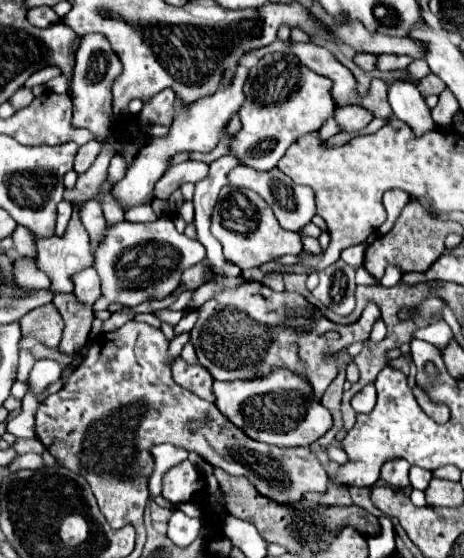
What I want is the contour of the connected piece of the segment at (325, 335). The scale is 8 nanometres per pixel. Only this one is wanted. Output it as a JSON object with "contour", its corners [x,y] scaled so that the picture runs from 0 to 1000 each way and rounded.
{"contour":[[[522,505],[513,516],[491,516],[466,523],[431,556],[427,577],[409,595],[409,609],[422,624],[427,649],[448,659],[461,681],[539,681],[552,674],[569,674],[578,659],[629,659],[634,667],[655,667],[672,695],[681,695],[681,710],[694,710],[698,699],[728,670],[724,631],[746,627],[763,613],[789,613],[797,606],[802,584],[819,573],[819,556],[810,545],[793,545],[772,577],[754,584],[728,584],[694,566],[685,552],[677,552],[659,534],[629,523],[591,523],[560,505]]]}

